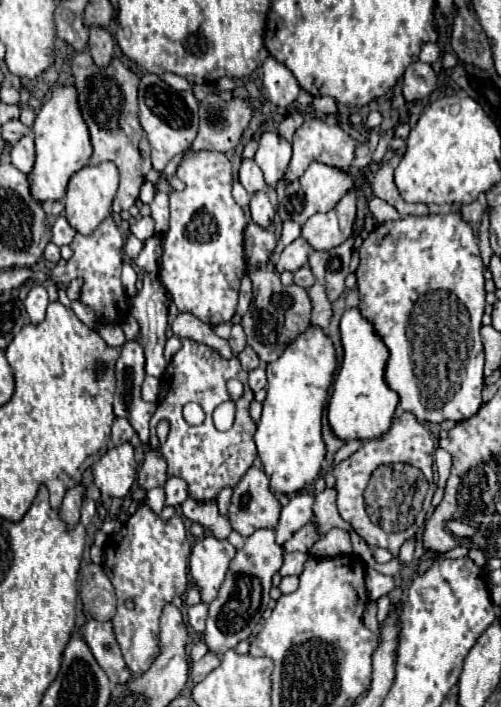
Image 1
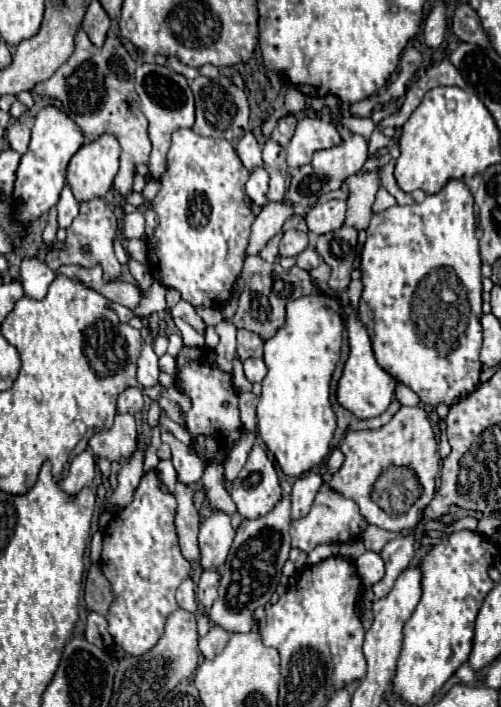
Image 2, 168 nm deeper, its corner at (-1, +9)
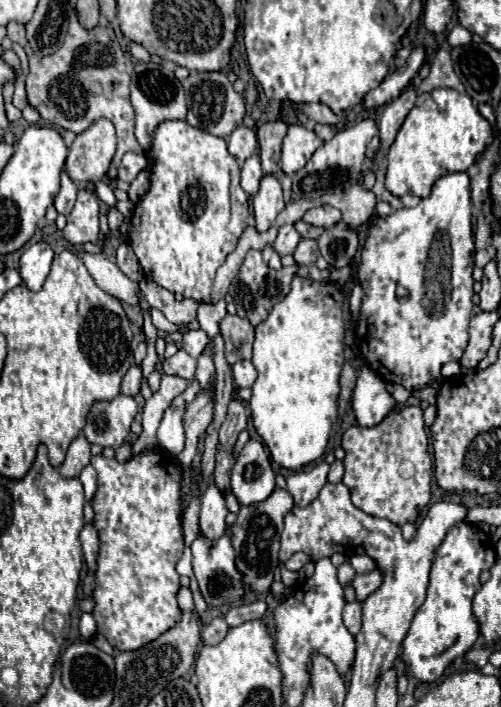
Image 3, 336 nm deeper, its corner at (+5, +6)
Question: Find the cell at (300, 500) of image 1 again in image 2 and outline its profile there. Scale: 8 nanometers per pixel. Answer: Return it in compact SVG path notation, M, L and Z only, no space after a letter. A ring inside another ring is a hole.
M310 472L310 474L304 474L304 476L296 478L296 482L292 486L292 494L290 494L292 520L304 518L308 514L320 486L322 486L322 478L320 478L318 472Z

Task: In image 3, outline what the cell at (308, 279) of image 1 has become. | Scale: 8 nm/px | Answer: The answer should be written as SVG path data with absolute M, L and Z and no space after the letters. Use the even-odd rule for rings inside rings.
M302 239L294 251L294 259L300 265L312 265L318 257L318 245L314 239Z

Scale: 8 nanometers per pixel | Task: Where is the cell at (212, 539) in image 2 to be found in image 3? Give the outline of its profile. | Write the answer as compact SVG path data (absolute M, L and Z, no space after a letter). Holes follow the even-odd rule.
M210 483L202 495L202 511L200 511L200 533L208 539L218 539L226 531L226 515L228 507L222 491Z

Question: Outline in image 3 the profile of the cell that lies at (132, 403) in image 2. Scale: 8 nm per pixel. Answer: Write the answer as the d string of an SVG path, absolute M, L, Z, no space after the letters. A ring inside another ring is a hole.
M132 365L128 369L128 373L122 379L122 391L124 395L136 395L140 391L140 383L142 383L142 367L140 365Z

